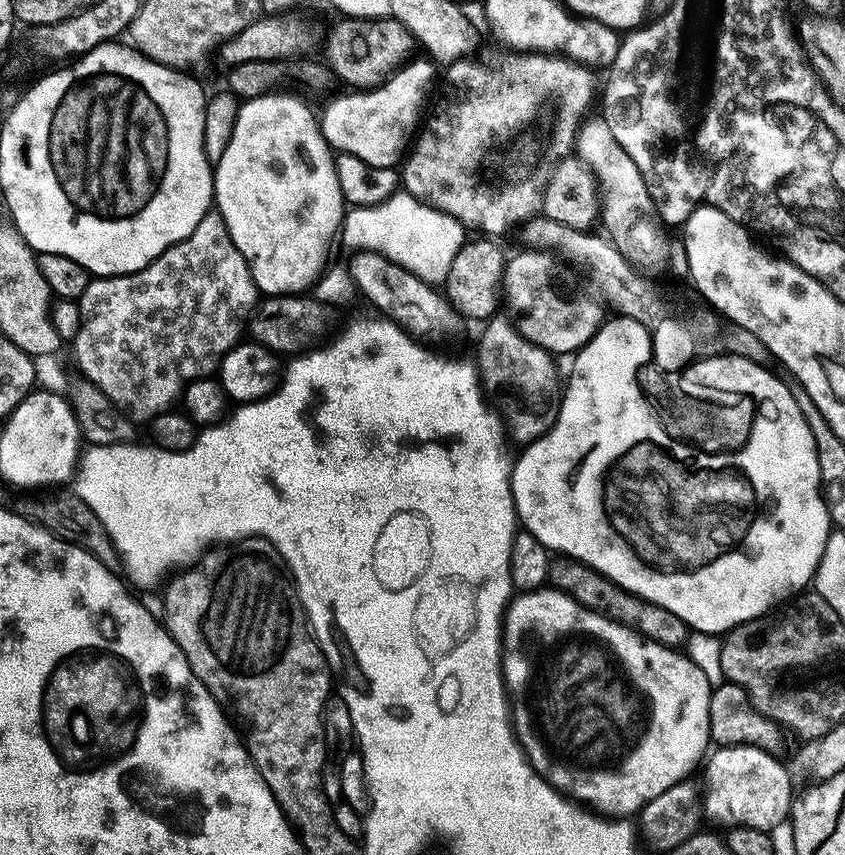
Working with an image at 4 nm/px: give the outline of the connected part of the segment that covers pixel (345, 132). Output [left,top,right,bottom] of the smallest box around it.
[318,58,433,168]

